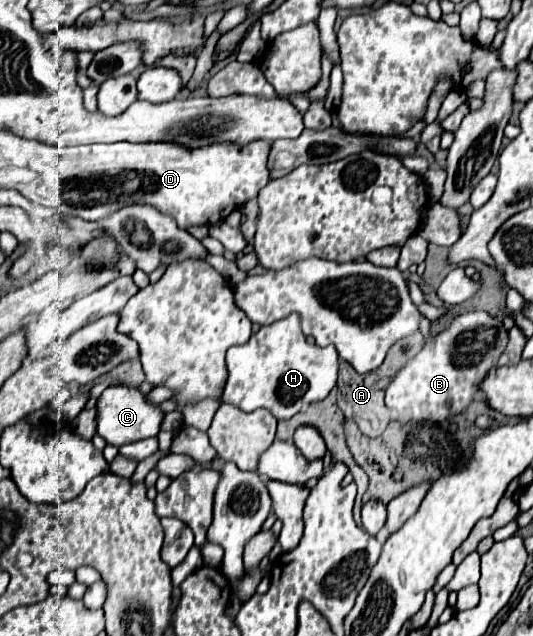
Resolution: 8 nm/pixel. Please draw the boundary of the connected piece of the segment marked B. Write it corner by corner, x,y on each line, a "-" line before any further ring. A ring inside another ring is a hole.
466,312
436,334
432,344
426,344
390,382
386,388
386,406
396,414
396,420
408,424
412,420
442,422
464,412
492,364
508,344
508,330
500,316
488,312

